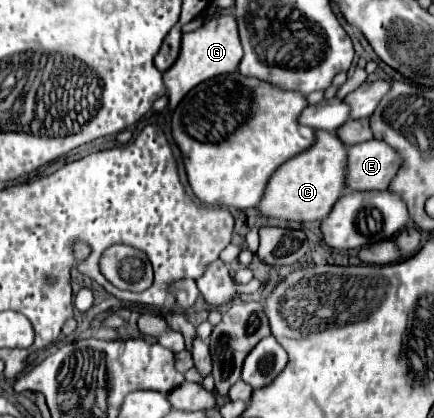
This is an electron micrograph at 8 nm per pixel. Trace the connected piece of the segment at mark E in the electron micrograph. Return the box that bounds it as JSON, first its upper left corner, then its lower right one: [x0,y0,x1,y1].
[348,139,402,191]

